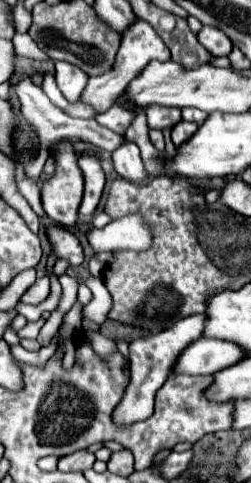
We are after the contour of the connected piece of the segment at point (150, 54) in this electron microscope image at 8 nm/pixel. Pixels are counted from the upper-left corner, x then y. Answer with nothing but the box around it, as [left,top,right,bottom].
[80,20,170,114]

